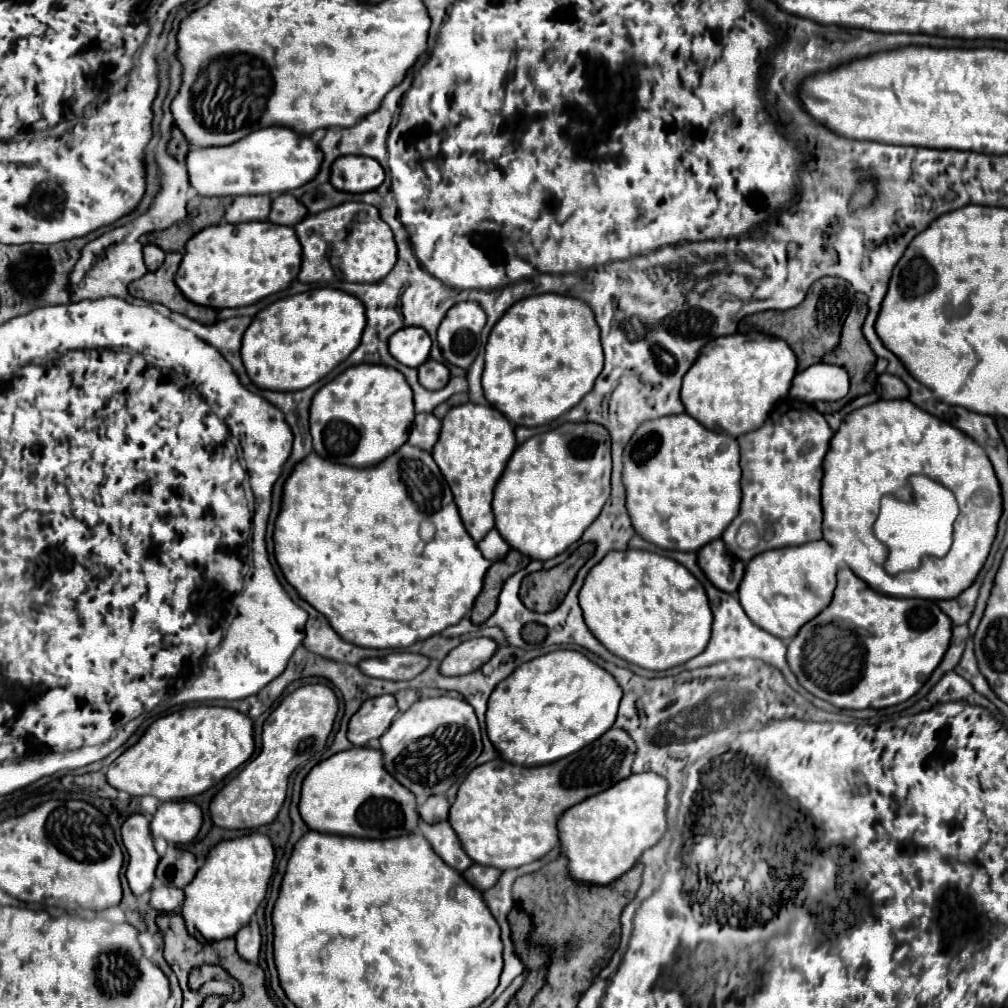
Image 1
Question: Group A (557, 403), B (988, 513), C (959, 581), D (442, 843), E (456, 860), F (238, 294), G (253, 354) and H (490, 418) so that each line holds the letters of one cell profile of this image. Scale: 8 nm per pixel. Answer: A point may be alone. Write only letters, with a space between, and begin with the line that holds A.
A
B C
D E
F
G
H

